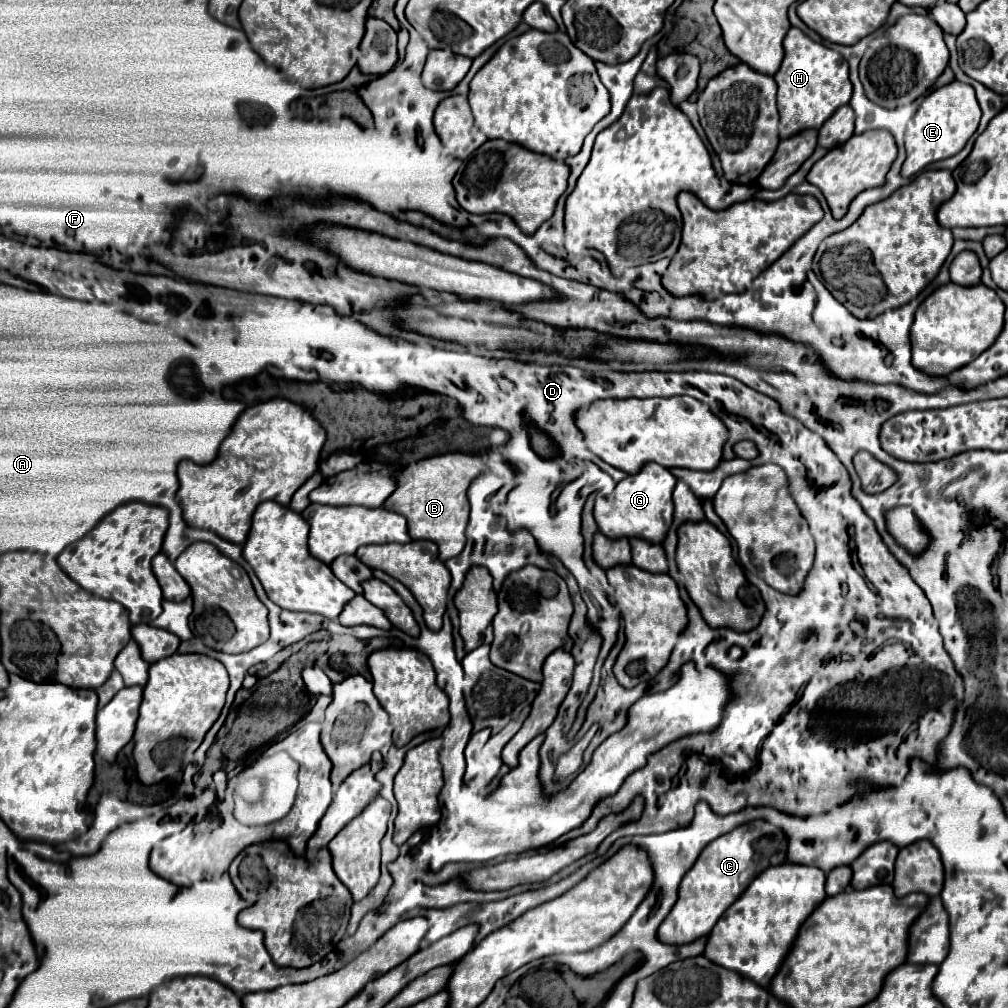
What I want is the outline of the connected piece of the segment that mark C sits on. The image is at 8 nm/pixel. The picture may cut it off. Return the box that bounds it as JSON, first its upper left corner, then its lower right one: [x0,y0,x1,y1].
[659,819,787,945]

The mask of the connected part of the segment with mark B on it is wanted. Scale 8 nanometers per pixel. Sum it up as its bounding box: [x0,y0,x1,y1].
[383,453,487,559]

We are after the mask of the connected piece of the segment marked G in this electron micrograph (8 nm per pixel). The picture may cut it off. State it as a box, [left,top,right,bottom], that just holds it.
[595,463,677,543]

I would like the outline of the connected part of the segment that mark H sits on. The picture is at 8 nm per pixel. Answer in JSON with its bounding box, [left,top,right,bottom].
[775,27,851,139]

